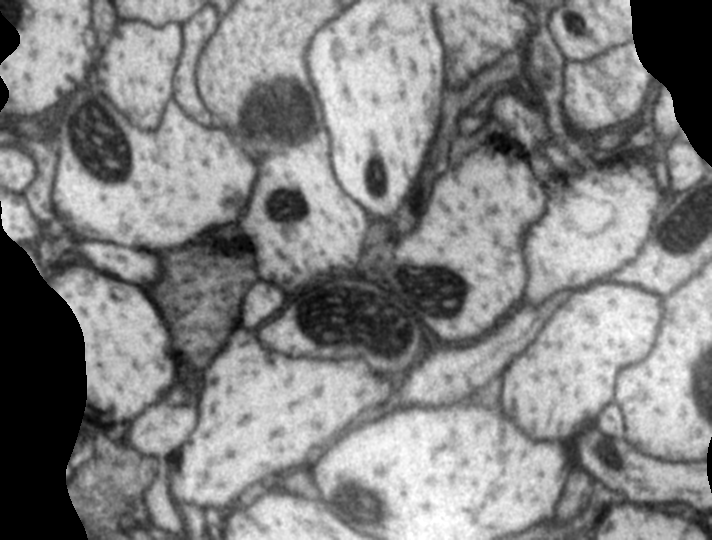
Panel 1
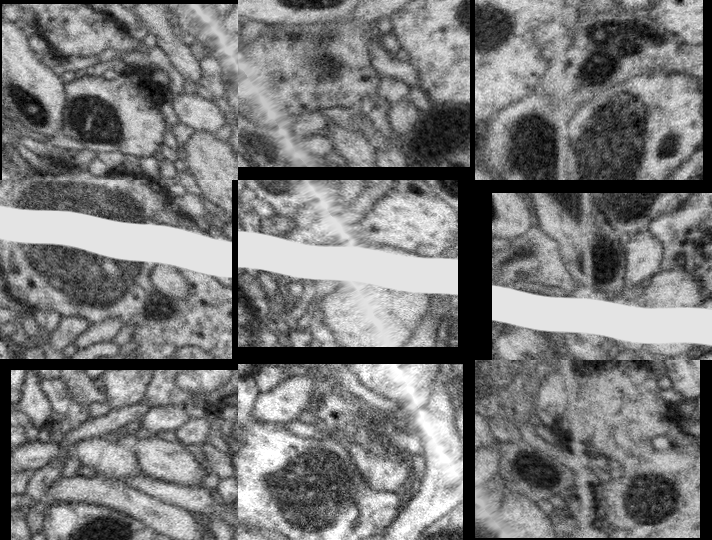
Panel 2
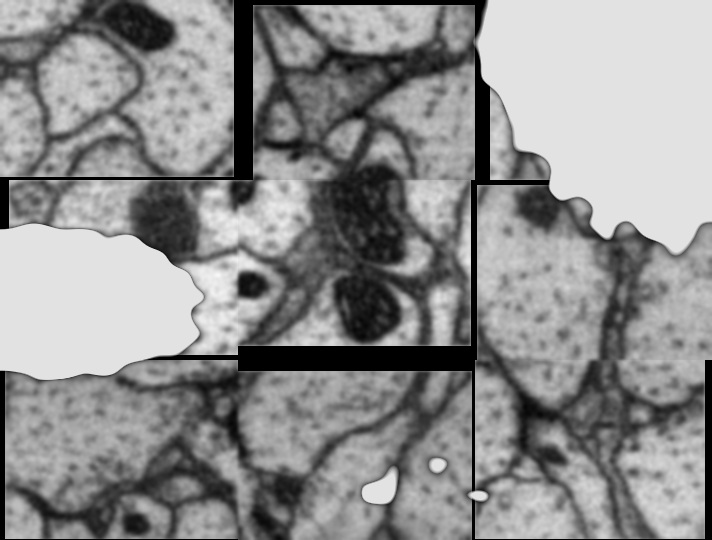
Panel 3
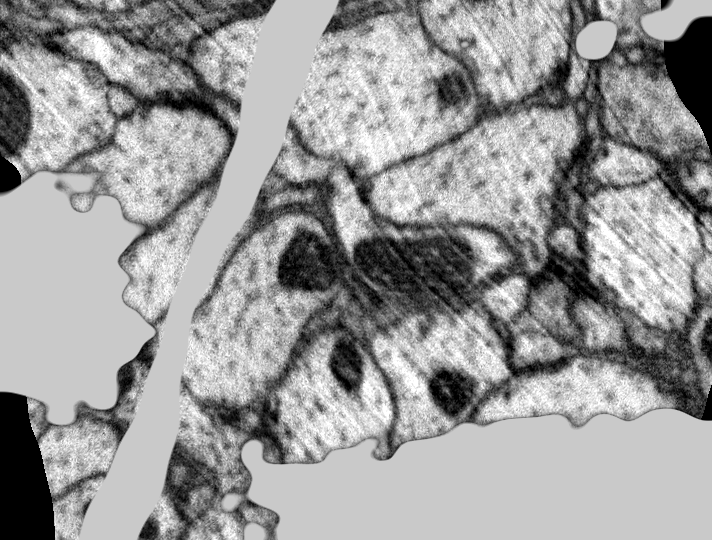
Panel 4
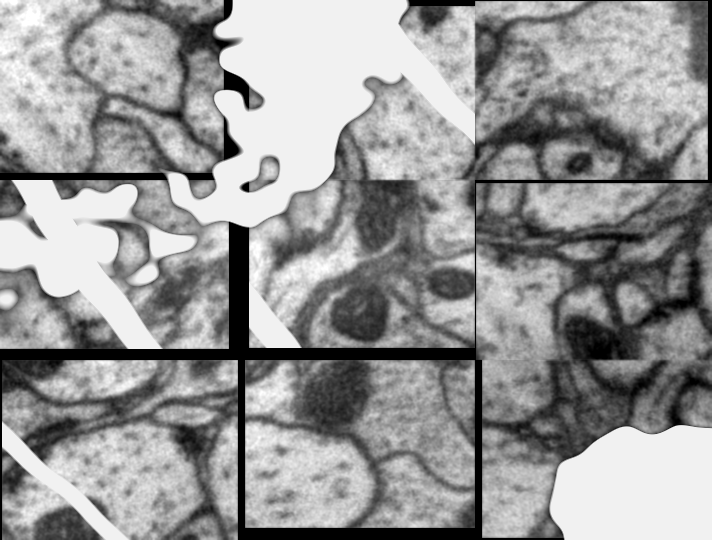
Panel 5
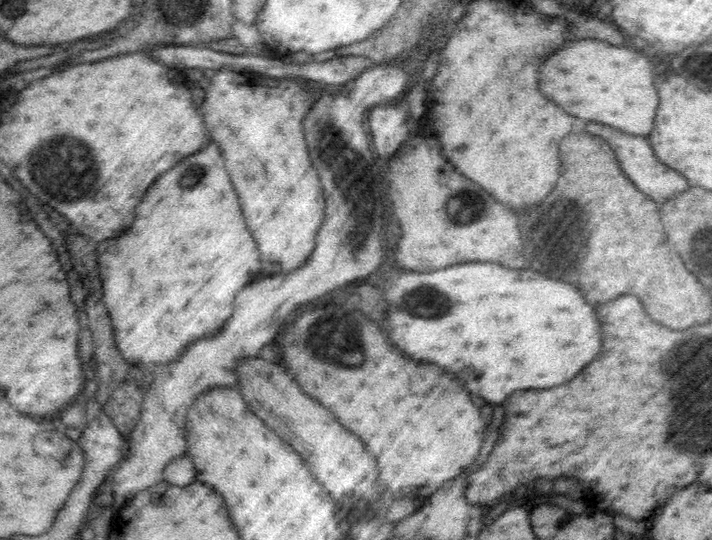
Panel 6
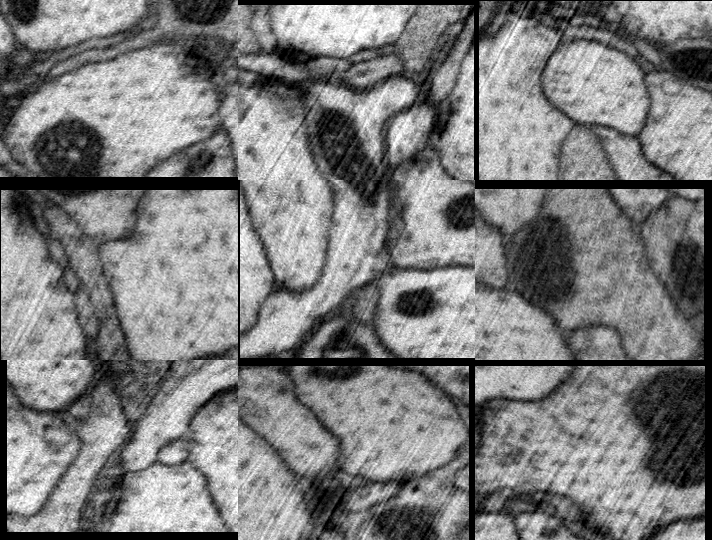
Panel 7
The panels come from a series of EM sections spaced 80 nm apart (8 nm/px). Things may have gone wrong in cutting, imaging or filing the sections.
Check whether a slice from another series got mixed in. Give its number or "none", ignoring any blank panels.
2

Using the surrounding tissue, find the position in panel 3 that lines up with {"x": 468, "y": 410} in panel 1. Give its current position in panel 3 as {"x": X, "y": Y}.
{"x": 483, "y": 327}

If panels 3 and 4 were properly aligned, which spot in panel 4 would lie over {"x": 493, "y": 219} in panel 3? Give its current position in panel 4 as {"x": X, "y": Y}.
{"x": 423, "y": 133}

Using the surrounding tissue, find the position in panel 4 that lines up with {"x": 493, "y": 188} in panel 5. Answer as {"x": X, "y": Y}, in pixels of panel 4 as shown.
{"x": 628, "y": 150}

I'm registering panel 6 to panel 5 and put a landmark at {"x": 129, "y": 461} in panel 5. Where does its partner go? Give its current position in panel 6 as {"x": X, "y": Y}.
{"x": 110, "y": 101}

